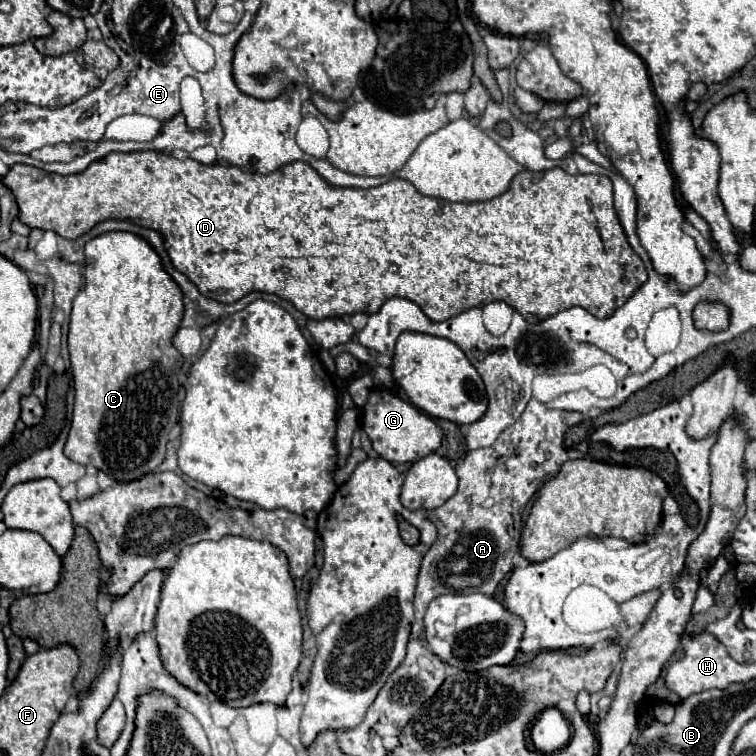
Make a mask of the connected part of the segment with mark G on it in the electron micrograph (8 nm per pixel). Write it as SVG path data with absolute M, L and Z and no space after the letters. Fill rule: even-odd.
M373 390L361 418L361 428L371 438L373 450L387 462L417 462L441 446L443 430L437 422L387 390Z

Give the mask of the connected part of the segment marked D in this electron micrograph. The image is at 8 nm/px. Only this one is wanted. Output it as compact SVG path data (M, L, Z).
M111 152L105 158L89 164L87 170L83 170L79 174L69 174L69 176L47 174L33 166L15 164L1 178L1 182L5 182L5 186L9 186L9 190L13 192L15 202L19 206L19 220L23 224L27 224L29 228L53 230L55 234L59 234L67 240L75 240L75 238L87 234L101 220L131 220L143 228L161 232L163 246L173 262L173 268L179 270L181 274L185 274L207 298L231 304L231 302L237 302L241 296L255 292L255 290L269 292L269 294L277 294L279 298L283 298L287 302L293 302L293 306L297 306L297 310L301 310L305 316L309 316L313 320L323 320L323 318L343 316L343 314L357 314L357 312L373 314L381 308L381 304L387 298L393 298L393 296L413 300L417 306L421 306L421 310L425 312L425 316L431 322L443 322L469 308L485 306L495 300L503 300L531 324L537 324L539 318L545 320L545 318L549 318L561 310L573 308L573 306L581 306L597 318L607 318L615 312L615 308L623 306L637 292L637 288L641 288L649 278L641 258L631 250L631 246L625 238L625 232L615 216L611 180L607 176L595 176L595 174L569 176L561 168L551 168L545 172L523 170L513 178L511 188L505 194L491 198L487 202L473 202L473 204L457 204L457 202L423 196L415 190L415 186L411 182L401 180L401 178L393 178L377 188L367 188L367 190L335 188L335 186L327 184L305 162L289 162L271 174L255 174L255 172L243 172L237 166L219 166L219 164L205 166L191 158L179 160L179 158L175 158L171 154L163 154L163 152L127 152L127 154Z

